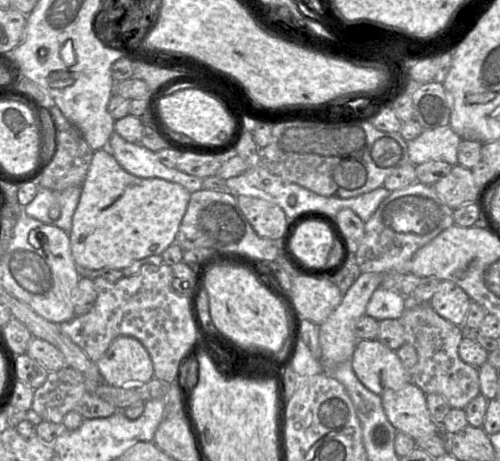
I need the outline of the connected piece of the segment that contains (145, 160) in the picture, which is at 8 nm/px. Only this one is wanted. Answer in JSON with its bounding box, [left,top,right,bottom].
[109,132,204,193]

